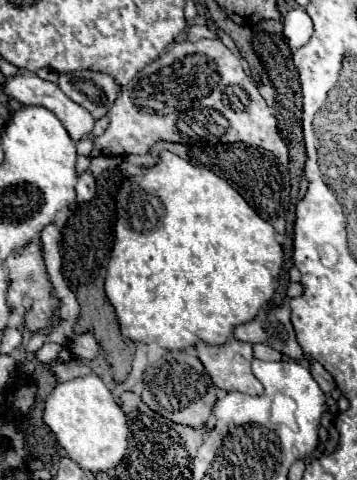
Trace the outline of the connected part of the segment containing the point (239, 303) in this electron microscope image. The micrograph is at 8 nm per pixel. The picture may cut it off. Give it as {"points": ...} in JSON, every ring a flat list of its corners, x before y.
{"points":[[164,151,162,159,158,165,150,167,144,175,136,175,132,179,128,179,120,193,118,193,118,221,116,221,116,241,112,247,112,255,110,255,110,263,108,263,108,275,106,275,106,295,110,299,110,303,116,309,118,321,120,321,120,329,122,335,132,339,132,341,140,341,140,343,158,343,160,347,168,349,168,351,182,351,182,349,192,349,198,341,206,343,206,345,224,345,228,341,234,339,234,327,252,321,258,311,272,299,274,291,278,289,278,277,282,271,282,261,284,261,284,253,280,243,276,241,276,231,270,223,266,223,246,201,244,197,232,189,224,179,220,179,218,175,214,175,210,169,206,167,194,167,192,163,180,159,178,155]]}

